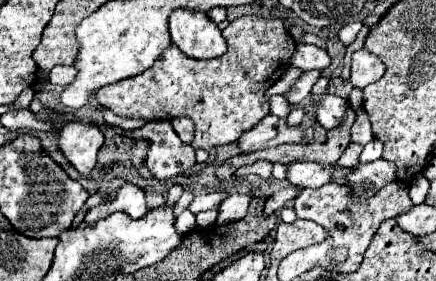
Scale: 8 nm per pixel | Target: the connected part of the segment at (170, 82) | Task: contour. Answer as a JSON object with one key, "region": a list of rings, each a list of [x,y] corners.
{"region":[[[242,16],[228,24],[224,30],[224,38],[228,44],[228,50],[224,56],[214,60],[192,60],[186,58],[176,46],[170,46],[164,54],[158,56],[152,68],[142,72],[140,76],[134,76],[130,80],[122,80],[116,84],[108,84],[96,92],[96,100],[120,116],[134,116],[134,118],[146,118],[152,120],[170,120],[178,116],[188,116],[196,124],[196,136],[194,136],[194,150],[204,148],[210,150],[220,144],[232,144],[236,142],[248,128],[254,128],[266,114],[268,102],[266,102],[266,90],[274,84],[278,76],[284,74],[284,68],[290,66],[290,56],[296,48],[290,32],[284,26],[284,20],[274,18],[258,18],[258,16]]]}

